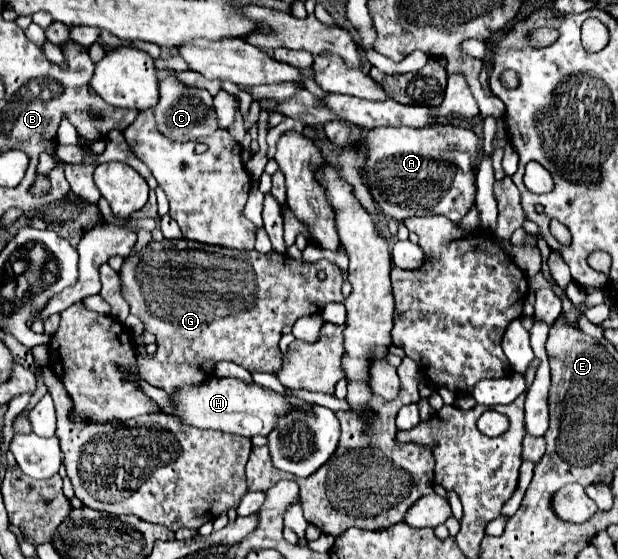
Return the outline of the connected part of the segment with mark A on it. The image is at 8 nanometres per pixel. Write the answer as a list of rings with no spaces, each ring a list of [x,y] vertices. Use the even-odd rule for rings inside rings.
[[[438,120],[430,128],[374,128],[366,138],[366,180],[380,210],[402,222],[410,216],[444,214],[460,222],[474,204],[476,186],[472,160],[478,138],[448,120]]]

